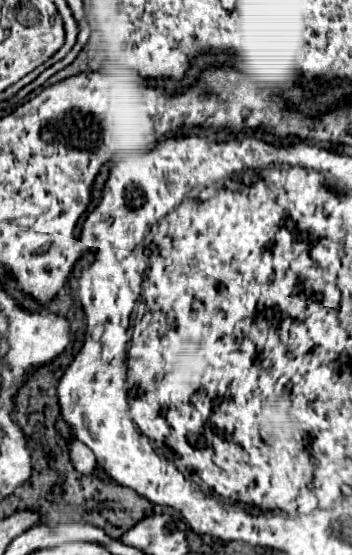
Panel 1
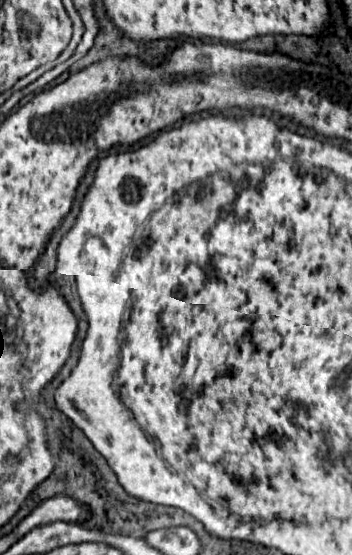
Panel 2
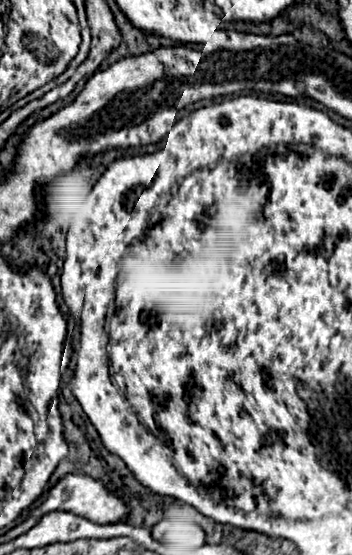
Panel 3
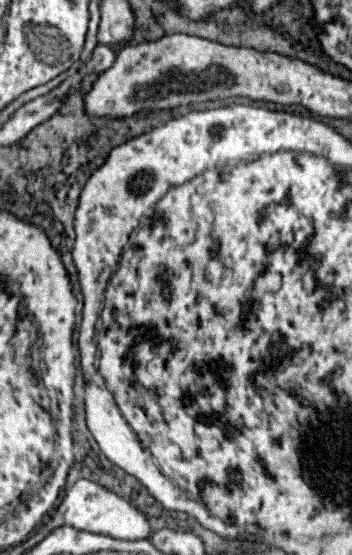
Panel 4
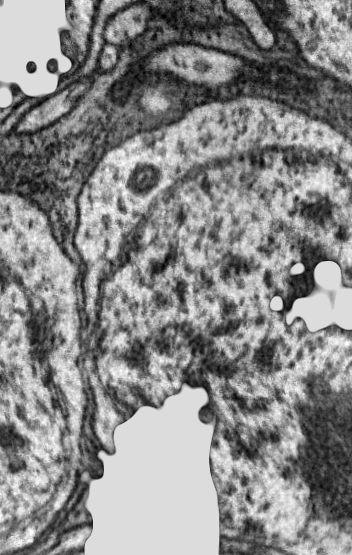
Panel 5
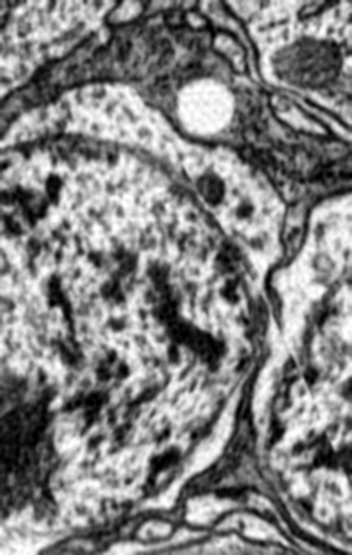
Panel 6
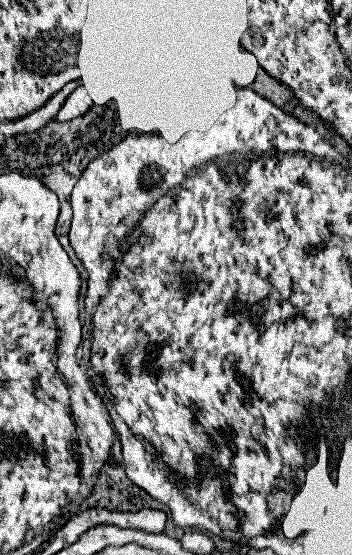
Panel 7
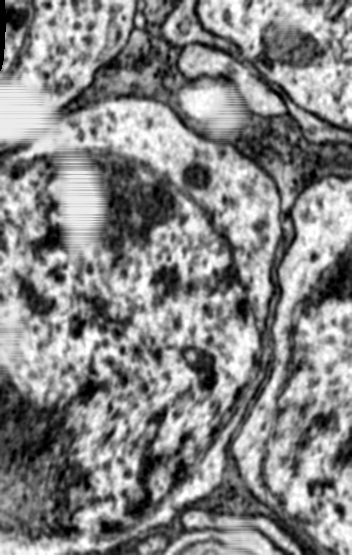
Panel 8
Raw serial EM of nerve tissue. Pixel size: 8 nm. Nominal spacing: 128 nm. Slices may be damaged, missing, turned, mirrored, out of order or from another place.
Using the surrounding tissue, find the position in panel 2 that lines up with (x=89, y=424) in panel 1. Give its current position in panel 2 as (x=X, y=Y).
(x=90, y=423)

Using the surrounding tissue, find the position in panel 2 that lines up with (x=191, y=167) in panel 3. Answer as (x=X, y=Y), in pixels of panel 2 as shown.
(x=176, y=177)

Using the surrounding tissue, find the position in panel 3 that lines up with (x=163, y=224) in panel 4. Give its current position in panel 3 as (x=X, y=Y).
(x=168, y=212)

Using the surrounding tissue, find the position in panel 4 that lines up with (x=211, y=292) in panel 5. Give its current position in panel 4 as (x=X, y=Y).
(x=211, y=292)

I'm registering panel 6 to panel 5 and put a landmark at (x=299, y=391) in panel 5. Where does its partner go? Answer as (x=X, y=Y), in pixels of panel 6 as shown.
(x=46, y=380)

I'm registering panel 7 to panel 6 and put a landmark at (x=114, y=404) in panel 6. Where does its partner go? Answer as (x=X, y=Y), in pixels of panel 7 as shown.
(x=231, y=415)

